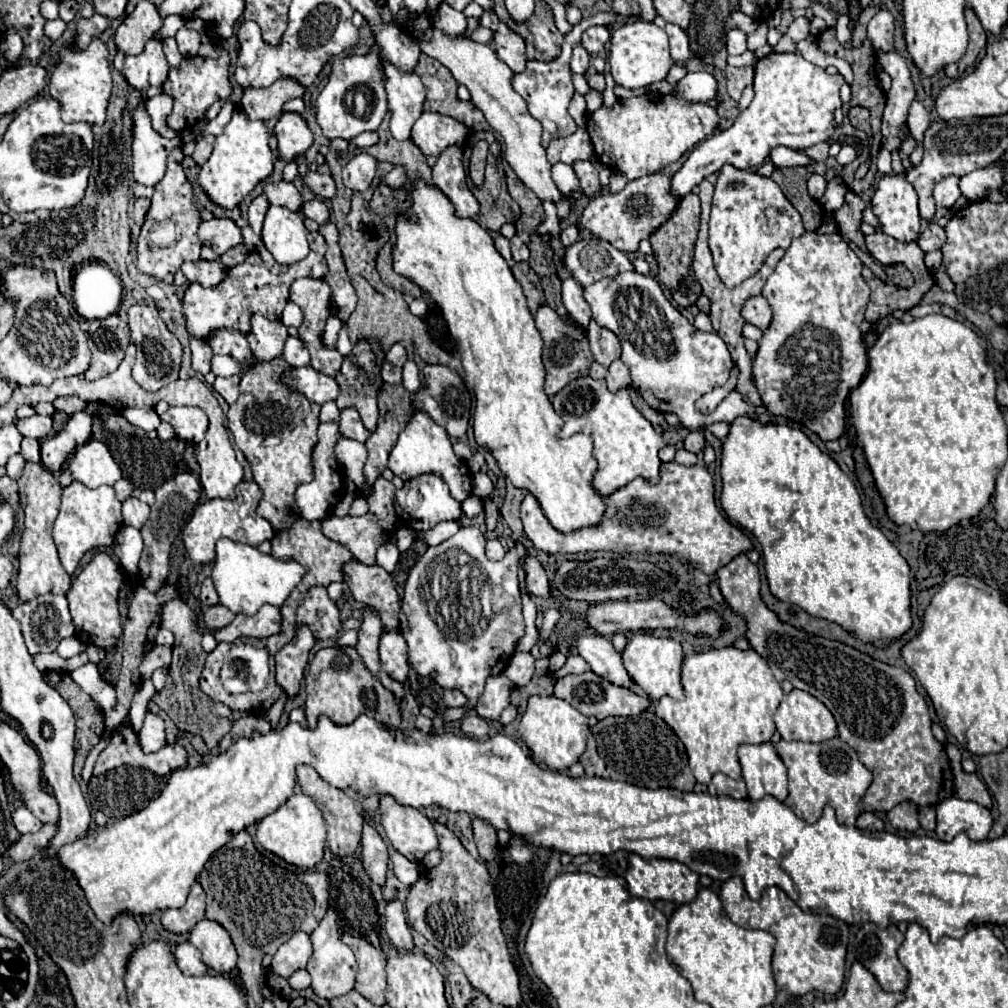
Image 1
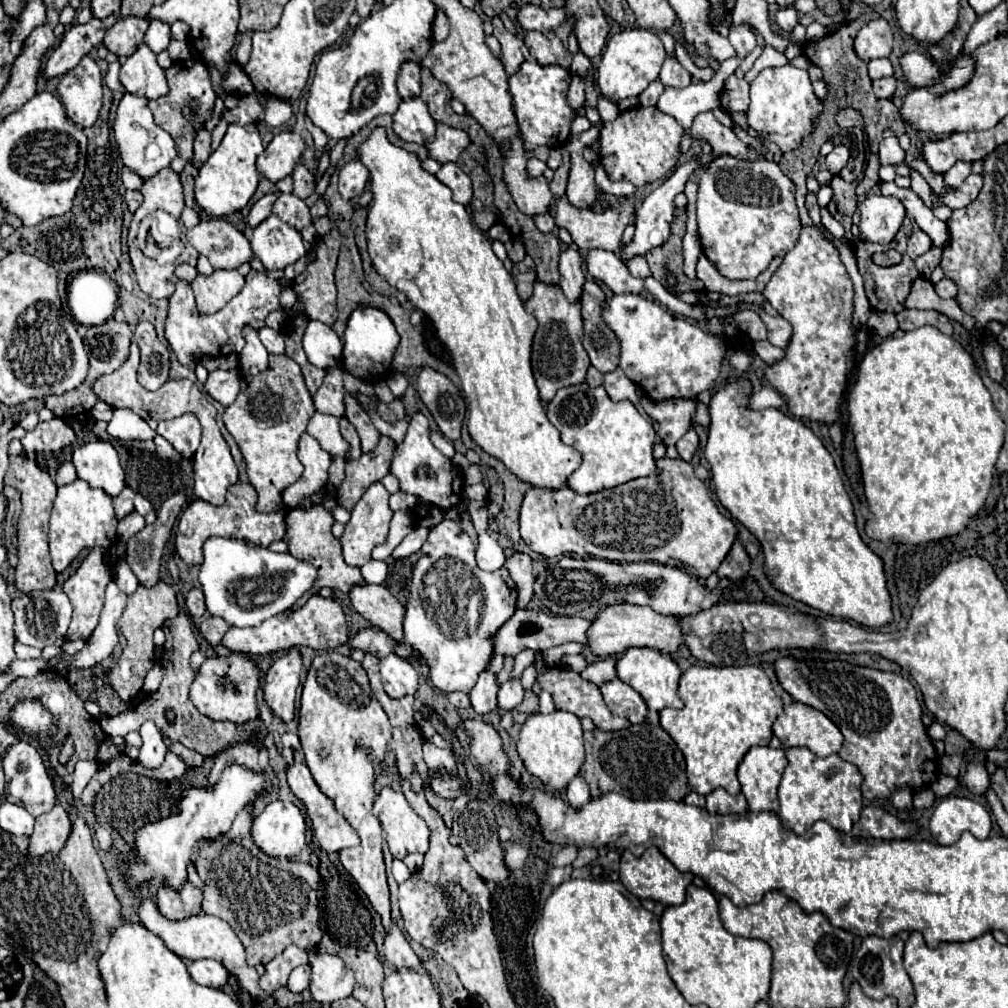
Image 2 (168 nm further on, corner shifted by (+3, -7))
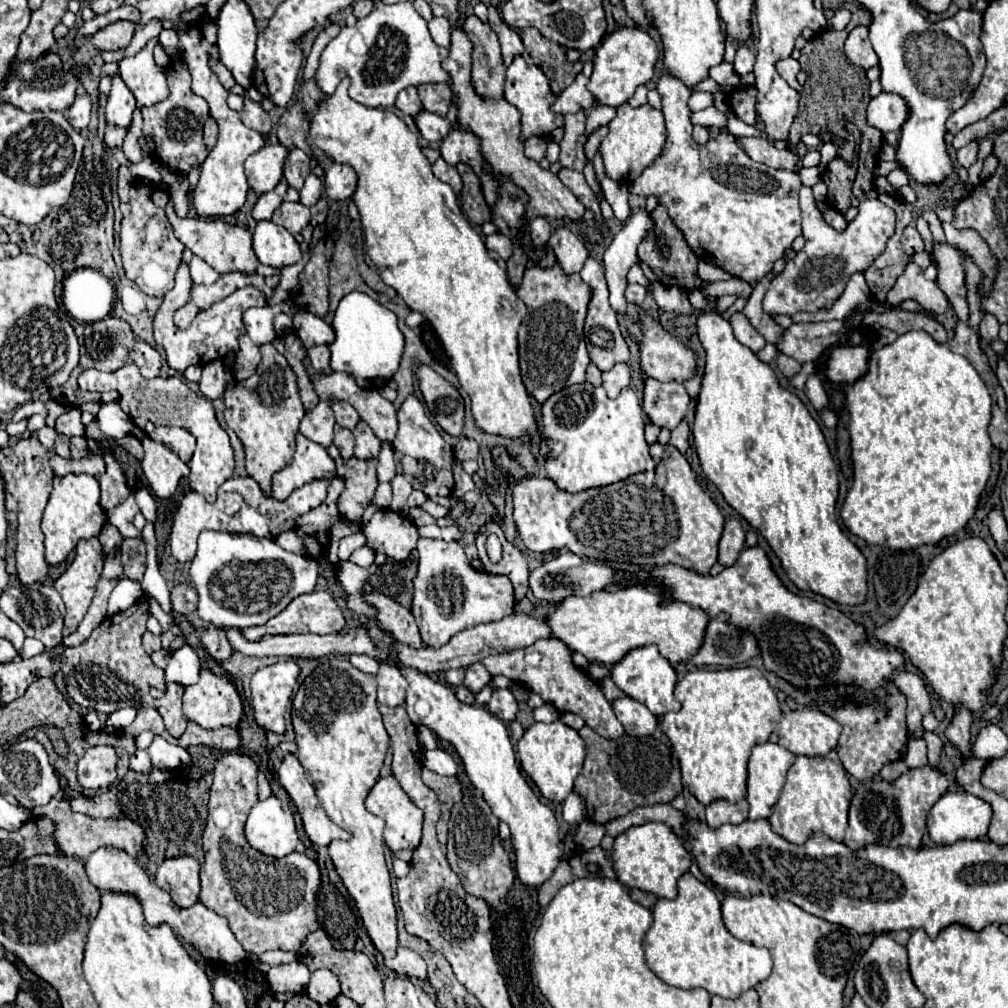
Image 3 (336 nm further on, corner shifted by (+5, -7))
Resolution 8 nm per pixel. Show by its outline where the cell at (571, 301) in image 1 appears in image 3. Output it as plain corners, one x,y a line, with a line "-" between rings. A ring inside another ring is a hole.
557,227
551,233
547,245
551,245
551,249
555,251
557,261
561,263
565,273
577,273
581,269
581,265
585,263
585,259
589,257
579,235
567,227

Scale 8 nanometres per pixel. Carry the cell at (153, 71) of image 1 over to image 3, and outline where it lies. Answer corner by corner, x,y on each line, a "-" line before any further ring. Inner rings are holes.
153,43
137,55
125,57
119,65
119,75
135,95
139,107
149,107
169,97
165,71
153,61

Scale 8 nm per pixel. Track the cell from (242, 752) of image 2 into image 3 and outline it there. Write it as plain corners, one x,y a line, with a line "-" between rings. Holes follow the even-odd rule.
225,753
213,771
209,815
203,831
205,863
201,867
201,903
223,915
247,953
261,955
271,949
293,951
319,927
315,899
321,891
317,863
293,851
281,859
257,853
245,841
243,827
249,809
257,803
257,765
241,753

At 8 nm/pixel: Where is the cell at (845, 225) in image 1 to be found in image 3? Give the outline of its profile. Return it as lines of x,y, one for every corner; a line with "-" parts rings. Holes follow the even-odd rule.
841,157
829,161
823,173
823,181
829,187
829,195
835,199
835,209
839,209
841,213
845,213
851,207
851,185
855,173
857,173
857,165
847,163

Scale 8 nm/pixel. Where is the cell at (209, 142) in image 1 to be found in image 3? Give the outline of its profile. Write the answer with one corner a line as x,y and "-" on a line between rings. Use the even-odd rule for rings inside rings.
209,117
209,119
205,121
203,131
205,131
205,145
207,145
209,149
213,149
213,147
215,147
215,141
217,141
217,123
215,123
213,117

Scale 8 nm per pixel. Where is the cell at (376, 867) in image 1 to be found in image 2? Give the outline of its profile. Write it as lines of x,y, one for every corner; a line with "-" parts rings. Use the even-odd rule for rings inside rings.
335,651
321,653
313,659
307,679
303,683
297,735
301,739
305,763
315,783
327,797
331,797
335,809
353,825
353,829
361,837
361,845
343,849
339,853
339,861
369,897
371,905
381,915
383,927
387,929
387,925
391,925
391,909
381,851
383,835
381,821
373,815
371,807
377,797
373,791
375,769
379,767
379,761
385,759
385,751
391,741
391,723
383,707
379,705
375,693
371,691
367,673
363,671
361,663
-
357,743
361,743
363,747
371,747
377,761
371,763
367,761
367,755
357,755
-
319,751
327,755
317,755

